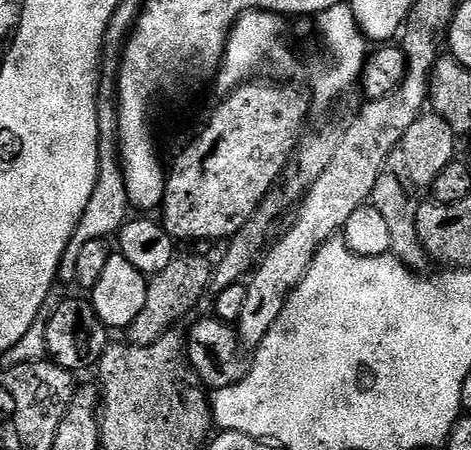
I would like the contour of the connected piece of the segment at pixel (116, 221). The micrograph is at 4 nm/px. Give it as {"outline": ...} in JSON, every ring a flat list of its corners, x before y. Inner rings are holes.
{"outline":[[106,47,103,53,103,63,101,66,101,86,97,91,97,113,99,114,99,174,95,182,95,190,91,194,91,202,87,202,87,210,71,238,71,242,65,251,65,258,61,262,59,273,60,283,63,285,77,284,75,274,75,262,79,258,79,252,87,242,96,240,109,240,116,237,125,221,130,219,131,205,127,198,127,182,125,181,125,170,121,166,119,155,119,129,117,127,118,116,118,77,119,77,119,53,113,49,116,47]]}

